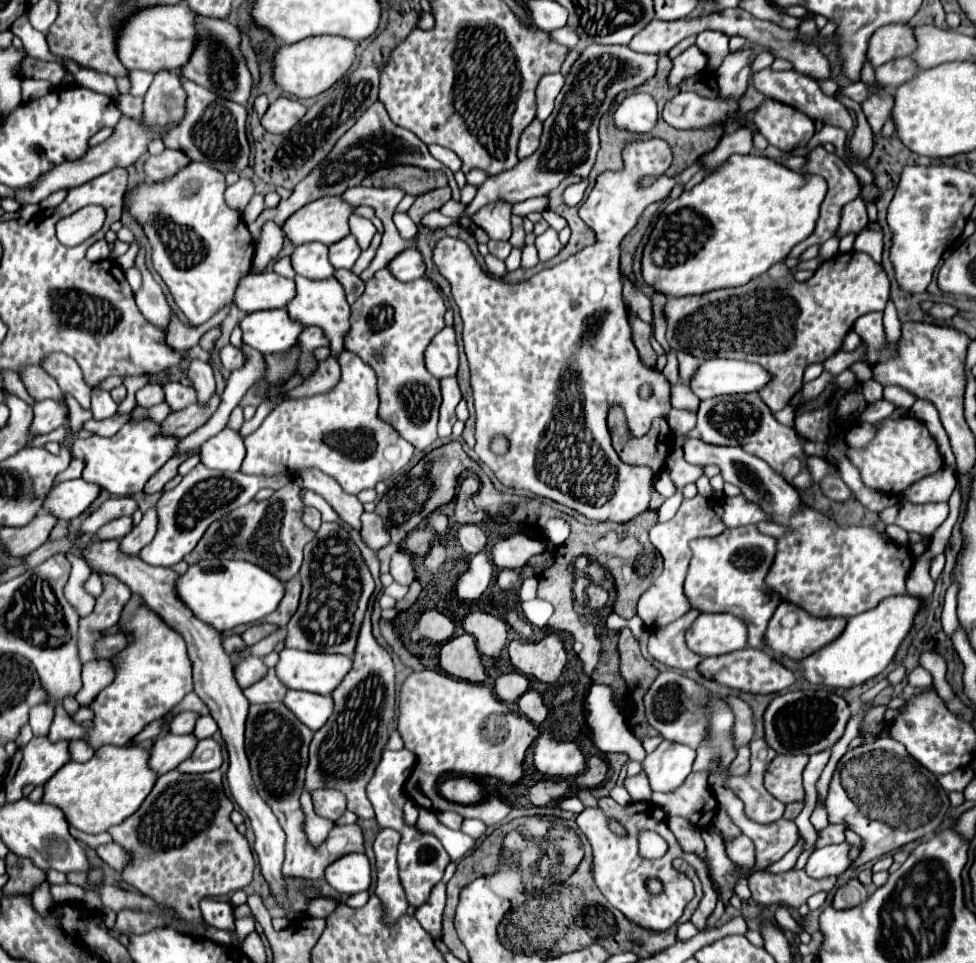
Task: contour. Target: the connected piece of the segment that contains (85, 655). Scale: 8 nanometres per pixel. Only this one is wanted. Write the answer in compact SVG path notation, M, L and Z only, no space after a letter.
M101 574L101 580L103 580L103 594L97 598L97 606L95 606L93 614L85 616L81 620L81 628L79 628L79 652L81 652L83 664L89 660L95 660L91 644L97 638L101 638L97 632L117 624L119 614L121 614L123 606L127 604L127 598L131 596L129 586L119 582L119 578L115 578L111 574Z

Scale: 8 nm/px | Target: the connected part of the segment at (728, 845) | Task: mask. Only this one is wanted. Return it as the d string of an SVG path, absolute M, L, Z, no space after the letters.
M737 836L733 840L725 840L725 850L727 856L739 864L739 866L753 866L753 858L755 858L755 850L753 850L753 842L747 836Z

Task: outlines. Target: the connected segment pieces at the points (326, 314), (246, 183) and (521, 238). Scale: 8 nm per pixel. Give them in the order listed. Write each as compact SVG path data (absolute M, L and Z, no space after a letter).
M295 276L295 284L297 284L297 296L289 302L287 312L297 318L303 326L305 324L313 324L319 326L327 340L331 342L331 356L337 358L337 354L343 350L343 338L349 332L349 314L351 314L351 306L347 304L347 296L343 294L343 286L339 286L339 280L335 276L325 278L325 280L311 280L311 278L303 278L303 276Z
M241 178L241 180L237 180L233 186L227 188L225 196L227 196L227 206L243 214L245 208L247 208L247 204L249 204L251 198L255 196L255 186L253 186L251 180Z
M513 216L511 218L511 222L513 222L513 236L511 236L511 244L513 246L519 246L519 248L523 248L523 244L525 244L525 232L523 232L523 216Z

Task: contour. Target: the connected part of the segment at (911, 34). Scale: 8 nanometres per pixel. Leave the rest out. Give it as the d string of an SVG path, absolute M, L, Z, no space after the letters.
M887 24L871 36L867 58L877 68L889 60L913 54L915 46L915 28L911 24Z

